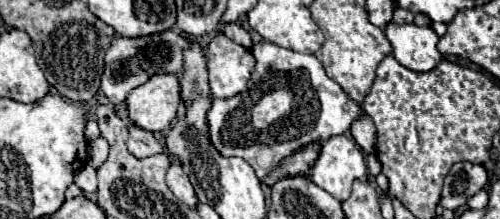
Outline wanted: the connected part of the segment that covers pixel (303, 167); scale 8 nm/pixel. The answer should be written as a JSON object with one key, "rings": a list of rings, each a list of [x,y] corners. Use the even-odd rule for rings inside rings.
{"rings":[[[311,143],[311,147],[303,147],[303,151],[295,151],[295,155],[283,159],[283,163],[279,163],[279,167],[271,171],[271,175],[267,175],[263,183],[273,187],[279,179],[287,175],[309,175],[311,167],[315,165],[315,159],[319,157],[319,151],[321,151],[321,143]]]}

